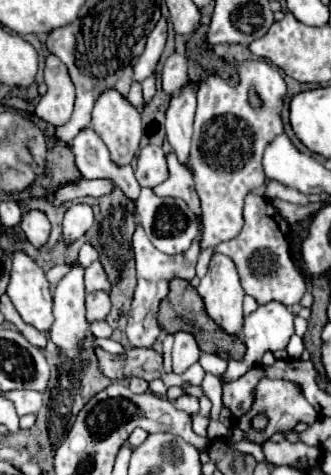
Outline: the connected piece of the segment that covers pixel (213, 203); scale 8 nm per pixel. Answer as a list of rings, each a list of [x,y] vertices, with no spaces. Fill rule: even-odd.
[[[265,60],[243,62],[239,66],[237,86],[229,86],[219,76],[209,76],[201,82],[197,90],[197,114],[189,166],[195,178],[195,190],[201,198],[203,250],[231,240],[241,232],[243,200],[251,190],[265,184],[261,168],[263,150],[275,136],[283,134],[279,112],[285,90],[281,74]],[[253,86],[261,106],[251,106],[249,102],[249,90]]]

